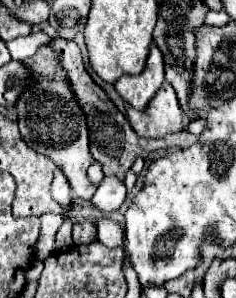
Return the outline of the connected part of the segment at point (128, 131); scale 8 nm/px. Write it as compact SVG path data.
M50 40L46 46L50 46L58 56L58 62L62 66L62 70L68 76L68 84L70 90L74 90L74 98L78 100L78 106L82 108L84 116L86 116L86 126L90 132L90 152L94 156L94 160L98 160L104 168L104 174L114 174L118 178L124 178L126 170L132 166L136 156L146 158L150 152L160 150L160 148L190 148L192 144L196 144L200 138L194 136L188 128L168 134L162 140L152 140L152 138L140 138L130 122L126 120L126 116L114 106L114 102L106 96L106 92L90 78L90 74L84 68L82 62L82 54L76 42L68 42L68 40Z

